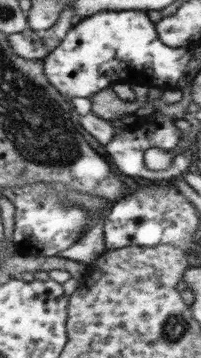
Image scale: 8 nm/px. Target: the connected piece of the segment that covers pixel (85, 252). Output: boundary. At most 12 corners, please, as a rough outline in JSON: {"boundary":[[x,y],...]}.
{"boundary":[[100,218],[70,249],[56,256],[90,266],[106,251]]}

